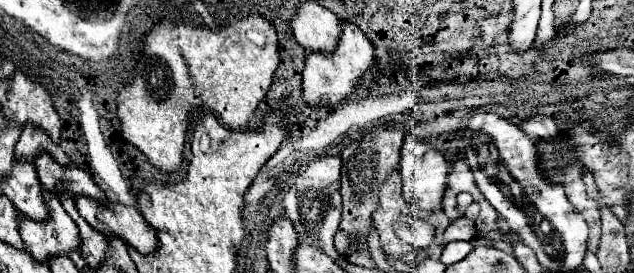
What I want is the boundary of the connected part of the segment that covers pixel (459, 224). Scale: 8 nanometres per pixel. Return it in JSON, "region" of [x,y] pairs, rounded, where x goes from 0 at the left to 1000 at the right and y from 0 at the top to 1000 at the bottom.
{"region":[[[724,799],[718,806],[705,842],[702,842],[702,886],[715,879],[746,879],[749,872],[749,821],[740,799]]]}

